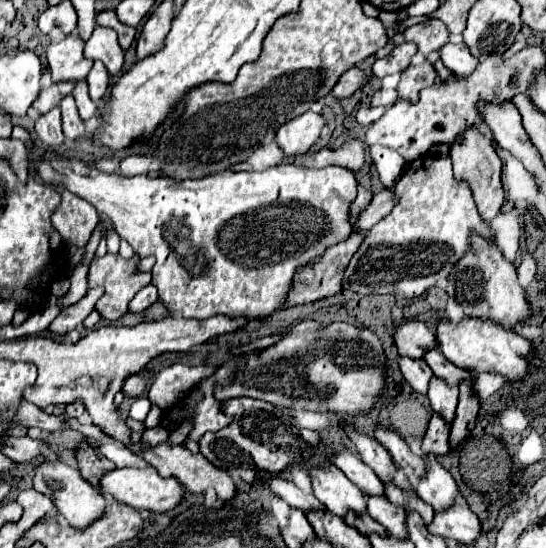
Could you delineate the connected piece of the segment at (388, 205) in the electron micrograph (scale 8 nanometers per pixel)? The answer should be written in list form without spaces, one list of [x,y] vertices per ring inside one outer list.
[[[382,189],[378,195],[372,197],[370,207],[366,207],[366,211],[362,211],[358,223],[354,225],[354,229],[358,231],[368,231],[370,227],[374,227],[384,215],[388,215],[390,209],[394,209],[394,205],[398,203],[398,197],[392,193],[392,189]]]

